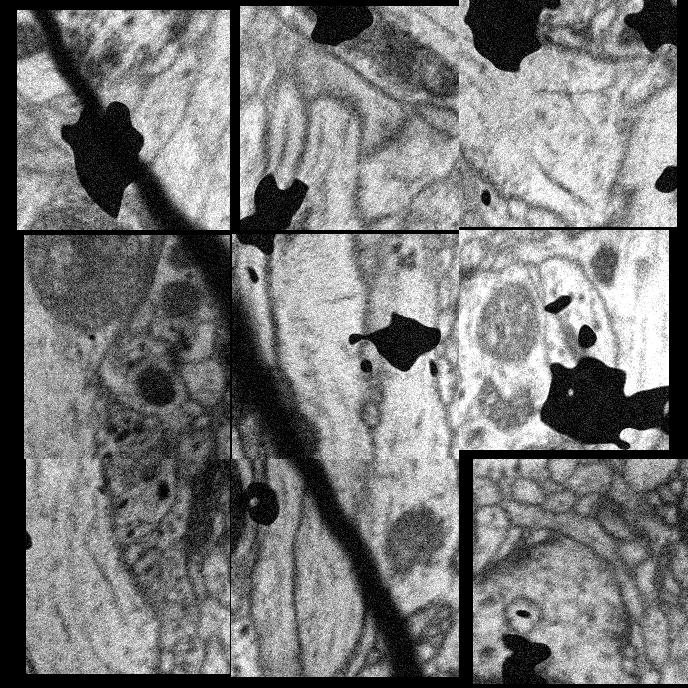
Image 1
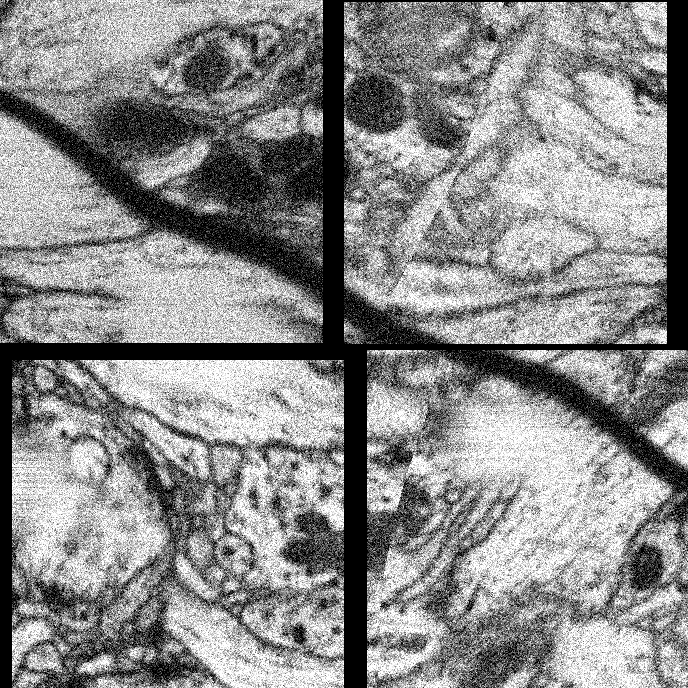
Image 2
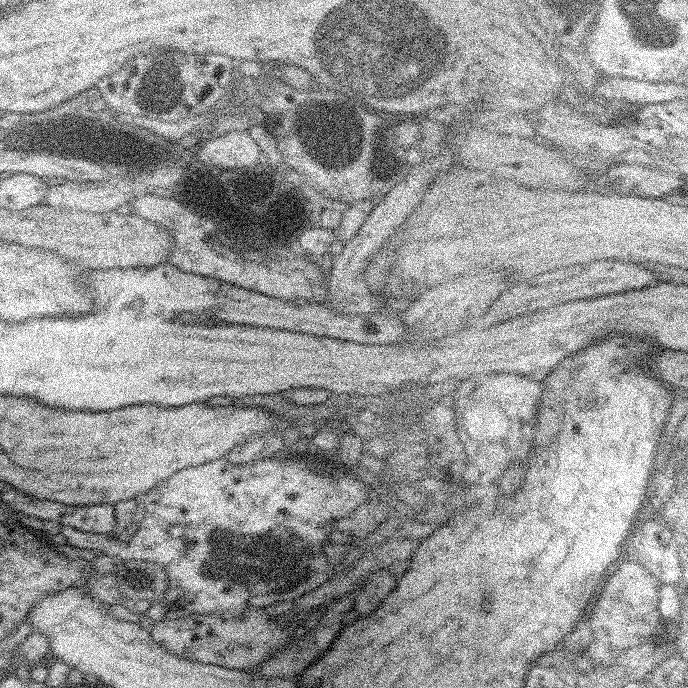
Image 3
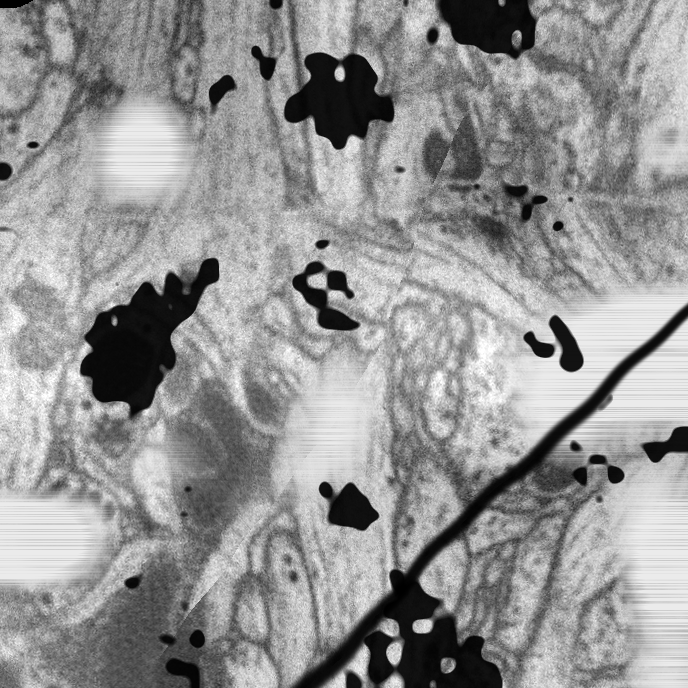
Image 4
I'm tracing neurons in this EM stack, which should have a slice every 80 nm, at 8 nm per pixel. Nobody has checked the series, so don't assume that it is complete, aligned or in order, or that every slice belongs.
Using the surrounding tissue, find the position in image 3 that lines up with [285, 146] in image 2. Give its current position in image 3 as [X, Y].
[254, 171]

